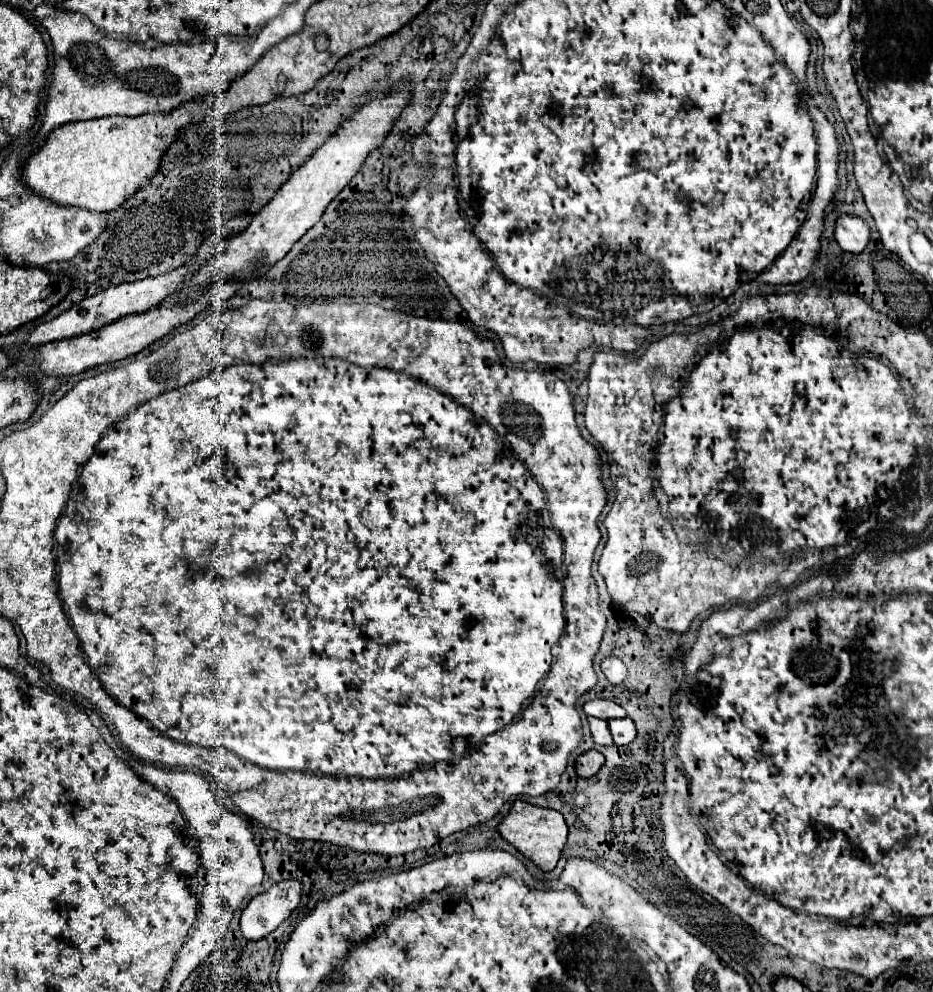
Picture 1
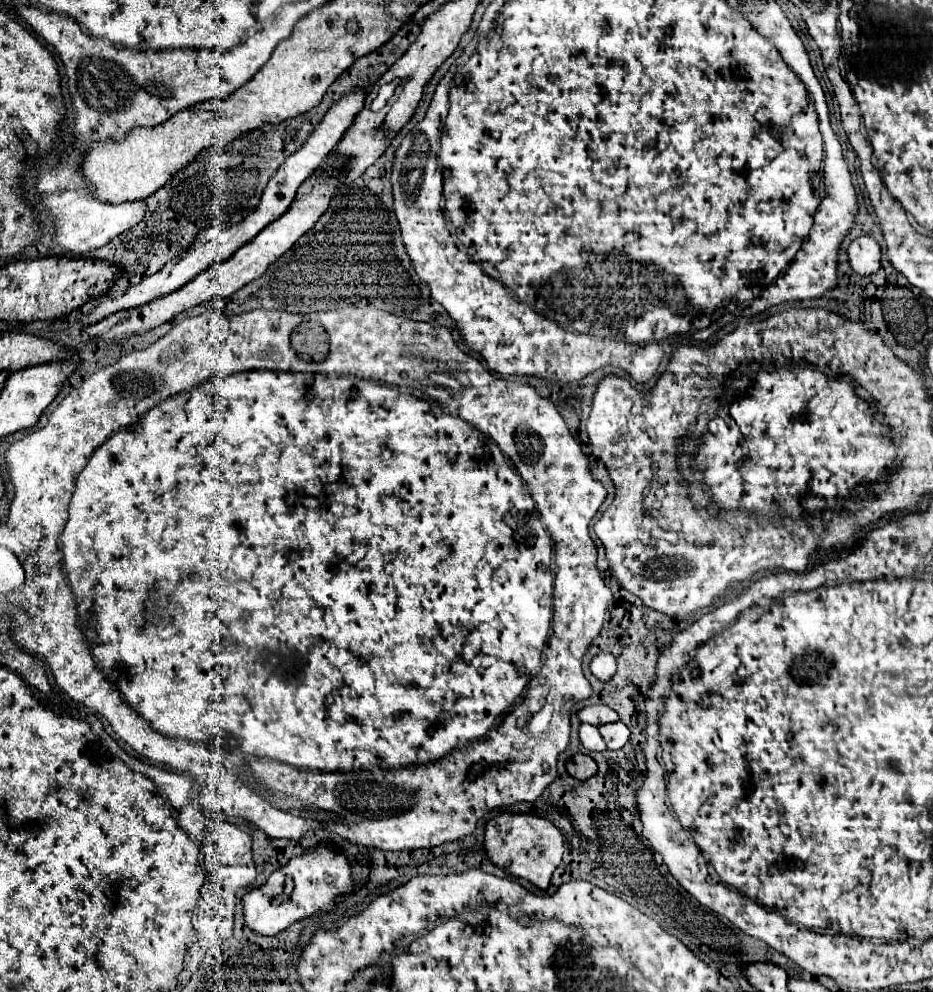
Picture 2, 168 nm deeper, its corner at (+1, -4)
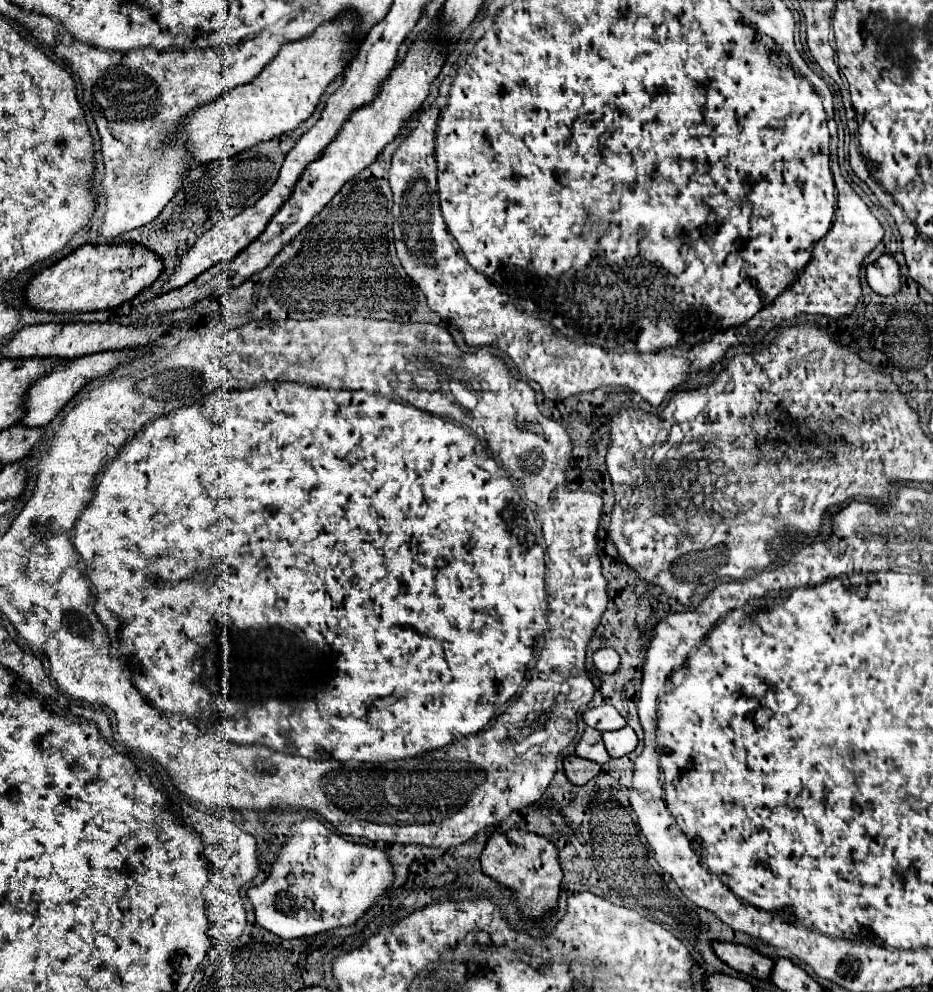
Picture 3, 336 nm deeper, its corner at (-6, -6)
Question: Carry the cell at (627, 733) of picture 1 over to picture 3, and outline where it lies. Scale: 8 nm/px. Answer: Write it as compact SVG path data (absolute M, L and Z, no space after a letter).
M625 726L625 728L615 730L615 732L603 732L603 742L605 742L609 756L619 758L619 756L625 756L625 754L635 750L637 736L635 736L631 726Z

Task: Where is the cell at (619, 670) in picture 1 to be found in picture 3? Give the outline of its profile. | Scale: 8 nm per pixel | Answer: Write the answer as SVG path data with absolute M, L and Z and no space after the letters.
M609 646L607 648L599 648L593 654L593 662L595 662L595 668L601 670L603 674L613 674L619 668L619 654Z

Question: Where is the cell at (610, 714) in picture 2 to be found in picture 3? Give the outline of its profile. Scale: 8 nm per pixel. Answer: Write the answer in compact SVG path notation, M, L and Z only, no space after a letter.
M597 706L597 708L589 708L583 712L583 720L587 726L597 728L601 732L607 730L621 730L627 726L625 718L613 708L613 706Z

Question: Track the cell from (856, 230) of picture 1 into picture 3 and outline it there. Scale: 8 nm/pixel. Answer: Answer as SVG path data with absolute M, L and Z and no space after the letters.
M883 254L875 264L867 266L867 282L879 296L893 296L901 292L901 272L893 256Z

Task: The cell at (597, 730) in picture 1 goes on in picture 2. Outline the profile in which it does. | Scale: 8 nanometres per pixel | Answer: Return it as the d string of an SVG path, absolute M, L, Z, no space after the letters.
M582 724L580 726L580 742L588 748L588 750L606 750L606 742L602 740L600 732L596 726L590 724Z

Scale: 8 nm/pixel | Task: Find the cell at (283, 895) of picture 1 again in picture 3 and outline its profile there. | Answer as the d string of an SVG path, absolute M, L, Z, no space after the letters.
M309 816L291 826L291 836L277 852L267 880L261 886L249 888L247 896L255 908L255 918L259 926L281 938L305 938L339 926L353 926L369 908L375 906L377 898L389 892L393 878L395 876L387 852L349 842L331 832L315 816Z

